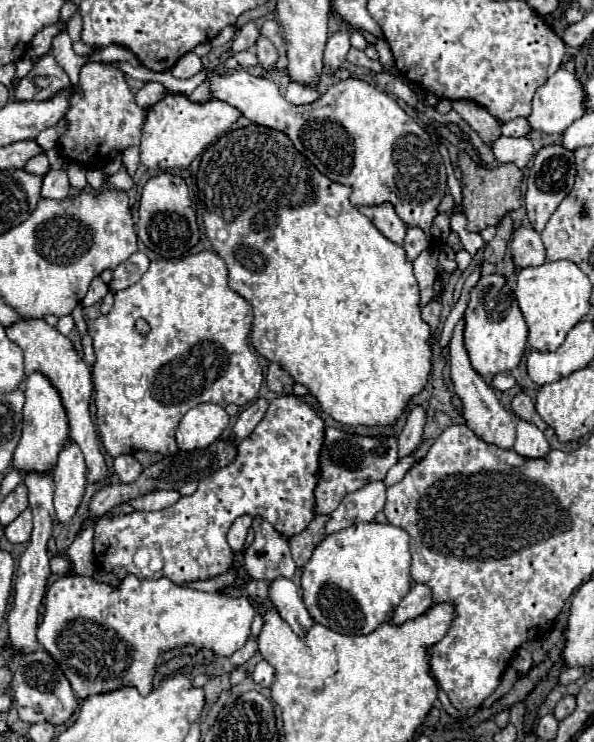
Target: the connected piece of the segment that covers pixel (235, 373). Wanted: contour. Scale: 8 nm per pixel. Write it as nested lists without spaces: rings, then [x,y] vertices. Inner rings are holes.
[[[204,250],[204,252],[198,252],[198,254],[188,254],[186,258],[152,260],[146,274],[134,286],[116,292],[116,300],[114,300],[112,310],[106,316],[98,316],[92,324],[92,338],[94,338],[94,352],[96,352],[96,362],[92,366],[92,384],[94,384],[94,404],[96,404],[96,426],[98,426],[104,450],[112,458],[116,458],[120,454],[134,454],[138,450],[160,452],[164,456],[170,456],[178,450],[176,428],[178,428],[182,416],[190,408],[194,408],[202,402],[214,402],[214,404],[220,404],[220,406],[228,406],[228,404],[244,406],[250,400],[254,400],[258,390],[260,390],[260,384],[262,384],[262,368],[258,364],[258,358],[250,352],[250,346],[248,346],[250,330],[252,330],[252,308],[242,296],[238,296],[234,290],[230,290],[226,264],[216,252]],[[138,318],[144,318],[150,324],[150,332],[146,336],[138,334],[136,328],[134,328],[134,322]]]

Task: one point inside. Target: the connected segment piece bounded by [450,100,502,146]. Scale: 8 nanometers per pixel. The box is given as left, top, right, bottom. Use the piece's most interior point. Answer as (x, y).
(478, 118)

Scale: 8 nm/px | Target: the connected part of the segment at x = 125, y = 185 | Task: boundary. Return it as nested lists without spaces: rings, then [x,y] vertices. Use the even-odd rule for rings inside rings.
[[[122,166],[114,176],[110,176],[110,178],[106,178],[106,182],[110,182],[110,184],[114,184],[118,190],[130,190],[132,186],[134,186],[134,182],[132,182],[132,178],[130,178],[130,174],[126,172],[126,166]]]

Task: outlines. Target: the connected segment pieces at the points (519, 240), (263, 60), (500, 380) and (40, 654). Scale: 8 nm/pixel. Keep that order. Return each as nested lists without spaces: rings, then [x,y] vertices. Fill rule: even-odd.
[[[518,228],[512,235],[510,250],[516,268],[536,267],[546,262],[544,244],[534,228]]]
[[[264,36],[258,38],[256,42],[258,48],[258,64],[266,70],[266,72],[276,72],[276,62],[278,62],[278,50],[274,48],[274,44],[270,40],[266,40]]]
[[[496,374],[496,376],[490,380],[490,386],[506,392],[506,390],[510,390],[510,388],[516,386],[516,380],[514,380],[510,374]]]
[[[42,648],[36,652],[18,656],[14,660],[14,680],[12,680],[12,694],[18,704],[18,714],[20,720],[28,724],[38,724],[38,722],[50,722],[54,726],[66,724],[72,714],[78,710],[78,698],[70,688],[70,682],[66,680],[64,672],[58,668],[58,662]]]

